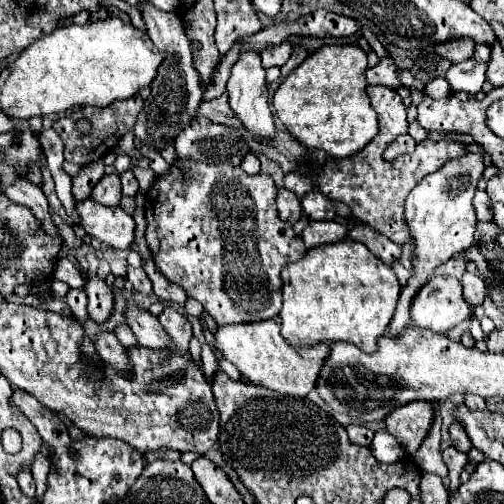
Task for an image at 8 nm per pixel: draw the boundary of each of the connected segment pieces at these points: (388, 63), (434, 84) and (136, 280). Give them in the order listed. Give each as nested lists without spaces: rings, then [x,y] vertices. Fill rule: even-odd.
[[[390,57],[380,59],[380,63],[376,67],[368,69],[366,79],[368,79],[370,85],[386,85],[386,87],[392,87],[392,89],[400,87],[400,77],[398,77],[396,65]]]
[[[438,77],[436,81],[430,81],[430,85],[426,85],[426,93],[430,93],[430,97],[446,97],[450,93],[450,85],[444,77]]]
[[[128,267],[128,273],[126,273],[126,279],[132,283],[132,287],[144,295],[150,295],[152,293],[152,281],[148,279],[148,275],[144,273],[142,267],[138,269],[132,269]]]

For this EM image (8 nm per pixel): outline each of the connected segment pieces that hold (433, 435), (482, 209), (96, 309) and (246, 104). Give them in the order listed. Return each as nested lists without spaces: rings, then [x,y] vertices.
[[[436,409],[436,419],[434,419],[434,425],[430,427],[430,433],[428,437],[422,441],[418,453],[414,453],[414,463],[422,469],[422,471],[428,471],[428,473],[436,473],[438,477],[446,477],[448,475],[448,469],[446,469],[446,463],[442,459],[442,453],[440,453],[440,413]]]
[[[478,189],[474,193],[474,209],[476,209],[476,219],[478,221],[490,221],[492,213],[490,213],[490,199],[488,199],[488,193],[484,189]]]
[[[88,253],[86,259],[88,262],[88,283],[86,283],[84,291],[88,295],[88,315],[96,323],[106,323],[110,319],[112,311],[114,311],[114,293],[96,275],[99,265],[96,255],[94,253]]]
[[[242,53],[242,57],[236,61],[232,75],[228,79],[228,103],[234,113],[242,121],[242,125],[260,139],[272,139],[276,129],[272,121],[272,111],[268,105],[268,85],[266,85],[266,71],[258,61],[258,53]]]

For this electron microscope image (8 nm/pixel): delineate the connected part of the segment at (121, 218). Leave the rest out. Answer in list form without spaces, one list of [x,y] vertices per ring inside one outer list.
[[[86,199],[76,205],[80,225],[94,239],[114,247],[128,249],[134,243],[134,219],[120,207],[104,207]]]

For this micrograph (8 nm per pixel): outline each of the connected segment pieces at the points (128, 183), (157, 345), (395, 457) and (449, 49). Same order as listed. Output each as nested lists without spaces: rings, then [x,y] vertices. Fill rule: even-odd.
[[[128,169],[126,173],[122,173],[122,175],[120,175],[120,181],[122,181],[122,195],[134,197],[136,191],[138,191],[138,181],[136,181],[132,169]]]
[[[132,307],[128,309],[128,325],[134,331],[140,345],[154,349],[154,351],[172,349],[172,341],[168,333],[162,329],[160,321],[154,315],[140,311],[138,307]]]
[[[378,431],[372,439],[372,445],[370,445],[374,457],[382,463],[396,463],[404,457],[404,449],[402,445],[396,441],[394,435],[390,435],[388,431]]]
[[[448,39],[446,43],[438,43],[435,46],[435,52],[440,57],[446,57],[450,59],[452,63],[460,63],[460,61],[466,61],[472,57],[474,53],[474,41],[472,39]]]

